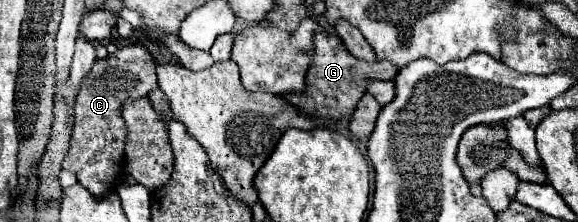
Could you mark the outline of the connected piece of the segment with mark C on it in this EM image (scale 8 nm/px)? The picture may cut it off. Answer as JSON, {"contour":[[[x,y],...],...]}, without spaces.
{"contour":[[[125,46],[97,60],[91,72],[81,82],[81,90],[75,100],[75,122],[69,152],[63,158],[63,168],[71,170],[79,184],[83,184],[91,194],[99,196],[109,192],[111,182],[121,172],[123,148],[127,140],[125,120],[121,116],[123,106],[131,100],[145,98],[157,86],[155,60],[143,46]]]}

